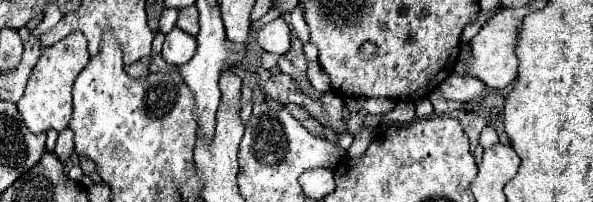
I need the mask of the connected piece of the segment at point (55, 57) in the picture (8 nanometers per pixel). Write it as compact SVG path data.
M83 32L69 34L67 38L49 46L41 54L41 58L35 64L35 68L29 76L29 82L25 86L25 94L17 102L17 108L21 110L21 116L31 132L37 134L37 132L45 132L49 128L55 128L61 132L63 128L69 126L71 112L73 112L71 88L73 88L77 74L85 68L87 62L89 62L89 52L87 52L87 38Z

